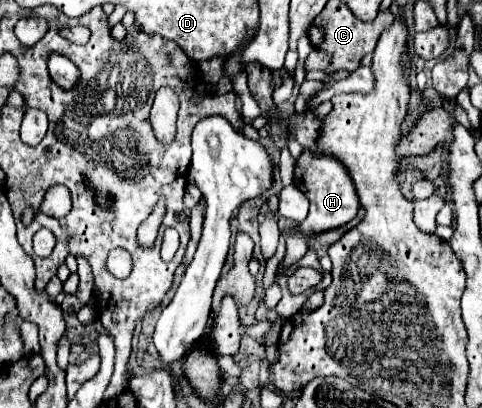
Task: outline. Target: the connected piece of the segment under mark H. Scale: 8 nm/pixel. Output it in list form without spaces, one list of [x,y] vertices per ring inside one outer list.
[[[305,149],[303,155],[297,159],[295,165],[295,175],[299,181],[299,189],[307,195],[311,207],[309,207],[309,215],[307,219],[301,223],[305,233],[321,233],[327,229],[335,229],[341,227],[345,223],[349,223],[357,211],[359,211],[359,199],[355,193],[355,187],[345,171],[345,167],[331,159],[331,157],[311,157],[311,153]]]

